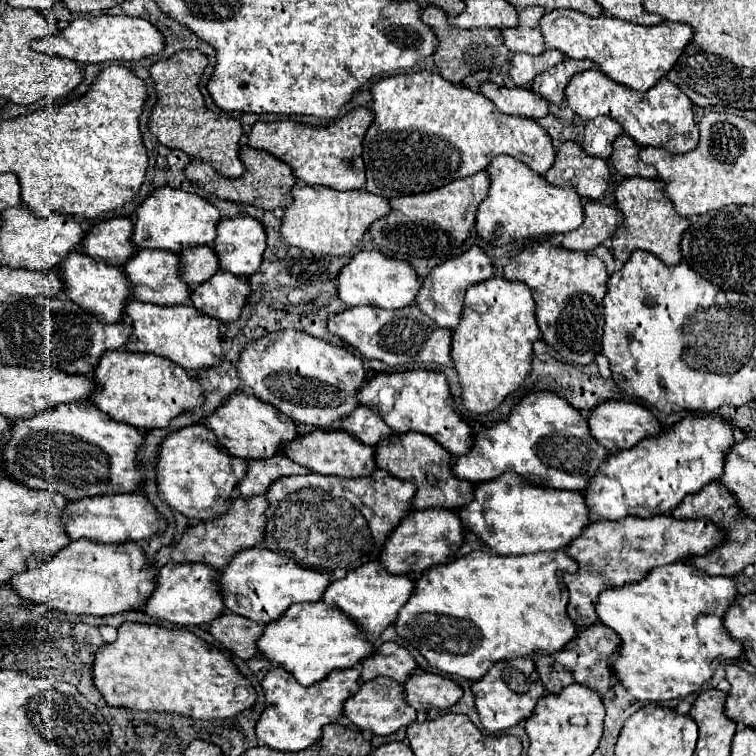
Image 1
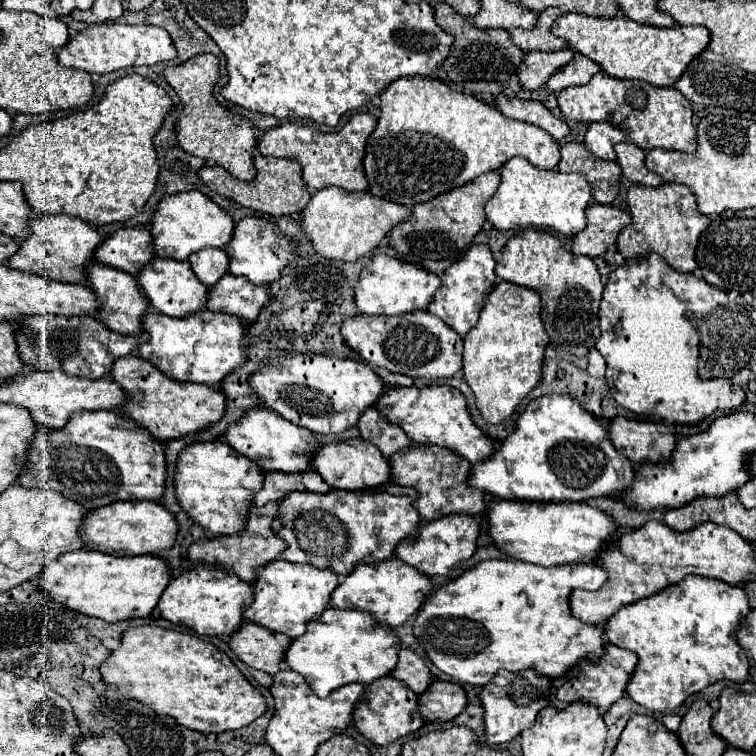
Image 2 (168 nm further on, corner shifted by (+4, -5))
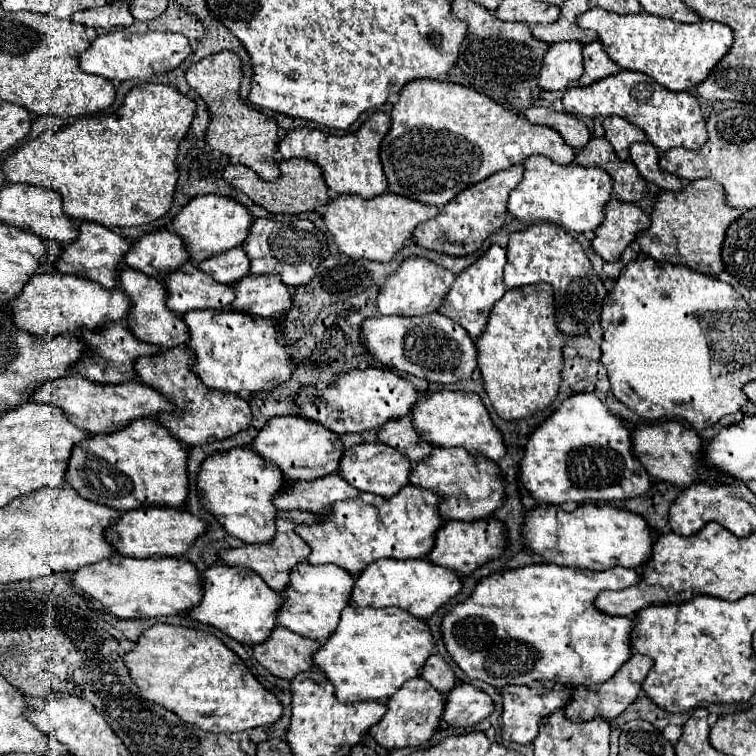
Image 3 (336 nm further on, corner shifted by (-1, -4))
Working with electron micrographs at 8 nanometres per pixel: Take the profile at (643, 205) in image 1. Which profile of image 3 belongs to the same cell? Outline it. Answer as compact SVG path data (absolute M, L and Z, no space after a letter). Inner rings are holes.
M695 180L679 192L661 190L657 194L651 208L651 226L643 234L637 234L635 244L653 260L683 264L701 274L715 276L719 270L723 270L721 246L725 240L725 230L729 222L737 220L739 216L739 210L725 204L725 192L715 180Z

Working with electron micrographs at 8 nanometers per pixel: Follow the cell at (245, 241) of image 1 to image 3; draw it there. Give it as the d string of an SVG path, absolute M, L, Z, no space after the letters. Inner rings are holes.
M257 218L251 232L241 246L251 260L251 274L277 274L287 286L307 284L317 266L327 258L327 240L309 218L297 220L271 220Z

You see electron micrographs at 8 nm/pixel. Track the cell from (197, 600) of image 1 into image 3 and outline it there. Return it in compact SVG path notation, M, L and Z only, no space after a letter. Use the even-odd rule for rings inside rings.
M213 564L201 574L203 598L197 606L189 610L189 616L201 624L209 624L223 634L231 636L233 640L253 646L263 642L269 632L275 628L275 612L281 606L281 598L275 590L271 590L261 576L245 566L227 566L227 564Z

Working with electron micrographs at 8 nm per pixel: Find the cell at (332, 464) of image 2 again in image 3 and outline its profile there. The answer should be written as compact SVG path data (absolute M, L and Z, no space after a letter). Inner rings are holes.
M355 444L353 448L347 448L343 452L343 458L339 462L337 474L347 480L351 486L355 486L361 492L373 492L377 496L393 496L397 494L403 486L409 484L409 472L411 472L411 462L399 454L395 448L385 446L385 444Z

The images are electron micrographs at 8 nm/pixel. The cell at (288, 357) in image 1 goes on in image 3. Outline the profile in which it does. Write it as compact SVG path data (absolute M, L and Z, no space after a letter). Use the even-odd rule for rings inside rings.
M353 368L339 376L337 382L317 388L305 386L297 392L297 406L301 406L301 414L309 420L315 420L329 428L335 434L347 432L365 432L381 428L391 418L403 418L411 406L417 402L417 390L409 380L399 378L391 370L383 368Z

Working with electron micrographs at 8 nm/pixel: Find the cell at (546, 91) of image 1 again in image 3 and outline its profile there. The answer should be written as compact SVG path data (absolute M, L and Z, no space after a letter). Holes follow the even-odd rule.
M595 40L593 44L585 44L583 46L583 74L577 80L579 86L589 86L605 76L613 76L617 74L621 68L609 60L609 56L605 54L603 46L599 40Z

